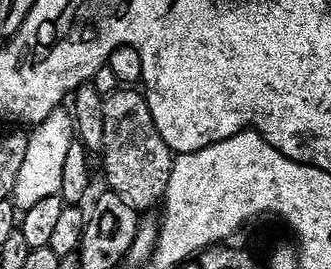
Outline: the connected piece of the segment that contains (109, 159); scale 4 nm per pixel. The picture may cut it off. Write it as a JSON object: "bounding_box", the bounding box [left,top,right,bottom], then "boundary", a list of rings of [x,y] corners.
{"bounding_box":[100,88,174,212],"boundary":[[[119,88],[103,97],[104,140],[100,157],[106,173],[105,185],[114,190],[133,210],[146,212],[150,205],[161,203],[174,163],[172,151],[164,144],[164,136],[156,132],[152,112],[148,112],[145,93],[134,88]]]}

